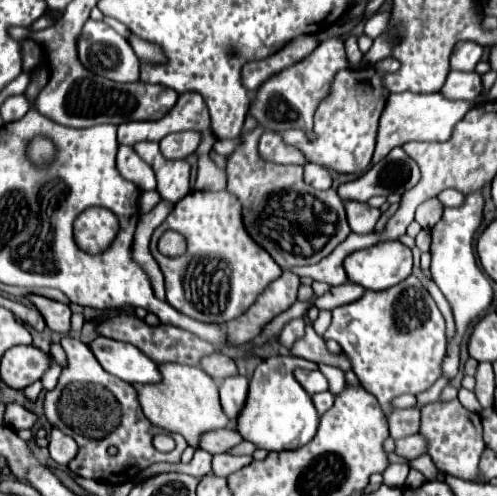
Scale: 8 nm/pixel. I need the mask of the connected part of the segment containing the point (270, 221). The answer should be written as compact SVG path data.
M259 125L245 135L243 143L227 157L227 191L239 197L249 235L281 269L315 265L351 233L345 217L345 205L333 189L317 191L307 187L303 181L303 167L263 161L257 153L261 133L263 127Z

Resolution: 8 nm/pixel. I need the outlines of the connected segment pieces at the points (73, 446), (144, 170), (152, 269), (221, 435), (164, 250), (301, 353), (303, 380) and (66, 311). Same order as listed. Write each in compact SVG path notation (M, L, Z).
M53 429L53 433L49 435L49 451L51 451L51 459L59 465L67 465L75 455L77 455L77 443L67 437L65 433Z
M119 147L117 169L123 179L135 183L139 189L155 189L153 169L135 153L133 147Z
M157 205L155 209L151 209L151 213L145 213L139 219L139 225L135 229L135 245L131 247L131 253L135 253L135 261L139 261L139 265L143 265L143 269L147 269L147 277L151 277L151 283L153 283L151 287L155 289L155 295L159 299L165 299L163 273L161 273L157 261L153 259L153 255L149 253L149 239L169 213L171 213L171 205Z
M223 427L223 429L213 429L211 433L203 433L203 437L199 439L199 449L217 455L235 447L239 441L243 441L239 433L235 433L231 427Z
M166 231L158 242L159 251L166 256L175 257L185 252L185 238L177 232Z
M307 325L307 333L303 339L299 339L293 349L291 349L291 355L295 357L303 357L307 361L315 361L315 363L325 363L325 365L331 365L331 367L337 367L341 369L343 373L351 371L351 361L347 361L347 355L341 351L339 355L333 355L327 345L325 345L325 339L319 337L313 327Z
M295 369L295 379L299 381L299 385L309 393L309 395L315 395L315 393L321 393L321 391L327 391L327 379L321 371L305 371L305 369Z
M25 295L25 297L39 309L39 313L43 315L43 319L51 331L69 333L69 327L71 327L69 325L69 321L71 321L69 305L41 297L41 295Z

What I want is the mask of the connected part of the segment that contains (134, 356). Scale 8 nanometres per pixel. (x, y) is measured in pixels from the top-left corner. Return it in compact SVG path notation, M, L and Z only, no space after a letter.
M97 337L89 343L89 349L101 363L101 367L127 381L127 383L157 383L161 381L161 373L157 365L143 355L135 345L121 343L115 339Z

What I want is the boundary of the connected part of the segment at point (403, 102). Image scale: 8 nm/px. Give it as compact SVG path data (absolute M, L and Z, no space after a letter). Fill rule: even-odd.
M391 93L385 109L381 113L381 119L379 119L379 129L377 129L377 139L375 139L377 143L375 143L375 153L373 153L371 164L374 165L379 159L383 159L391 149L401 147L409 141L447 141L451 137L455 123L461 121L463 115L475 105L477 105L477 101L475 103L471 103L471 101L449 101L449 99L441 97L439 93L429 93L429 95L427 93L425 95L421 95L421 93Z

